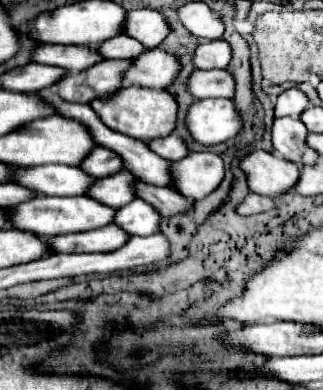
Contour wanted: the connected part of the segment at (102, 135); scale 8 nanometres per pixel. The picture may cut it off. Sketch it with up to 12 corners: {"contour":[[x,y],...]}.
{"contour":[[51,87],[37,97],[117,153],[123,169],[151,185],[169,187],[169,161],[143,141],[103,125],[89,105],[63,101]]}

